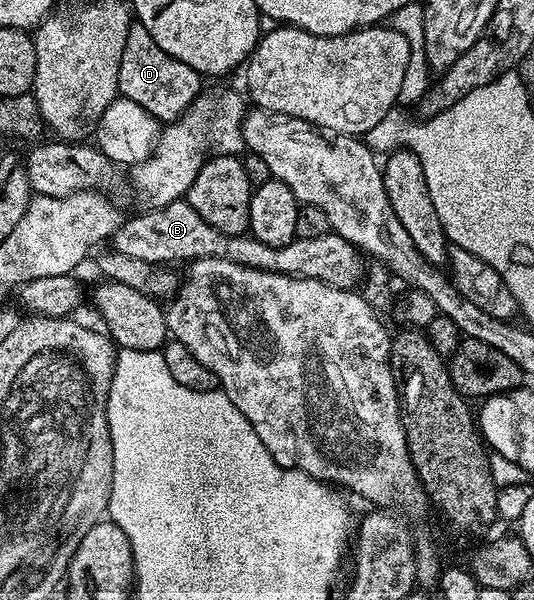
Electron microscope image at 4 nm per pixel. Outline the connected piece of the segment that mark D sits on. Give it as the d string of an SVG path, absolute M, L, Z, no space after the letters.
M130 23L127 40L123 42L123 62L119 62L118 93L130 99L143 110L149 111L158 122L176 120L193 104L193 99L203 91L203 77L200 72L191 70L179 58L171 58L167 50L162 50L159 42L147 34L139 23Z

